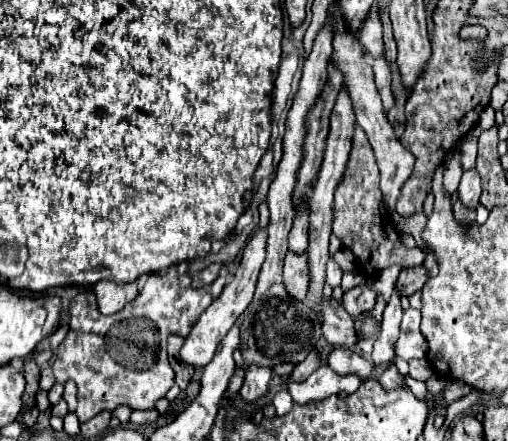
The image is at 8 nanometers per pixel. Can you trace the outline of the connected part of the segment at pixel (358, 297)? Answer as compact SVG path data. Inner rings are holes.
M367 285L353 287L343 295L343 307L351 317L357 317L363 311L369 311L375 305L375 293Z

